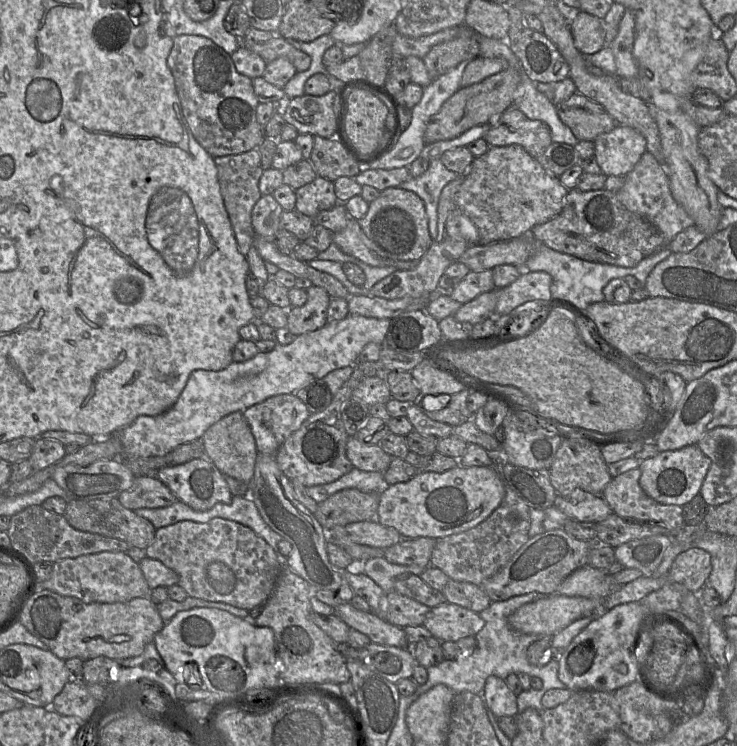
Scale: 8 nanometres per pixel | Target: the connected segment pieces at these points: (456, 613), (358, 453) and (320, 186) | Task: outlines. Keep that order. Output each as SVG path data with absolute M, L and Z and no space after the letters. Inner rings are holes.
M444 602L430 609L423 626L442 642L475 636L485 625L477 612Z
M355 436L347 440L346 456L355 468L383 475L393 459L378 444L365 444Z
M319 176L311 183L295 190L295 194L295 210L310 218L314 218L319 212L329 210L339 203L334 182Z

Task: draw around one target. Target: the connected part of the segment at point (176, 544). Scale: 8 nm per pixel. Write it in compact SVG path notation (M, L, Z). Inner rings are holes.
M213 518L205 523L185 520L156 529L152 543L145 549L145 556L160 561L176 572L179 576L177 585L183 588L189 597L223 602L248 611L267 601L282 568L273 549L264 539L250 528L223 518Z

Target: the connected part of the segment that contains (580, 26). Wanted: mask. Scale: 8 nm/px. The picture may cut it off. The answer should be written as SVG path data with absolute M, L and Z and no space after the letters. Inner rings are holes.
M579 11L570 23L575 47L583 55L592 55L607 45L604 19Z

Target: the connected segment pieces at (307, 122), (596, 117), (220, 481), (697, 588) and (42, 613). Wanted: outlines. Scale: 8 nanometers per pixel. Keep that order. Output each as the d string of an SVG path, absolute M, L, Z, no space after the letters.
M334 90L322 96L304 94L277 104L276 112L299 134L336 138L341 126L340 101Z
M579 92L556 105L561 121L579 141L595 141L601 134L610 132L618 124L606 109Z
M206 457L158 470L155 476L181 501L196 511L206 511L216 503L230 504L233 498L224 475Z
M692 547L677 556L667 577L699 594L708 584L711 572L711 555L704 549Z
M42 588L24 604L18 622L21 622L32 635L47 645L58 658L62 660L79 658L82 661L99 656L116 661L138 656L165 625L159 615L157 605L152 603L148 596L134 598L127 602L85 603L77 598L63 596Z

